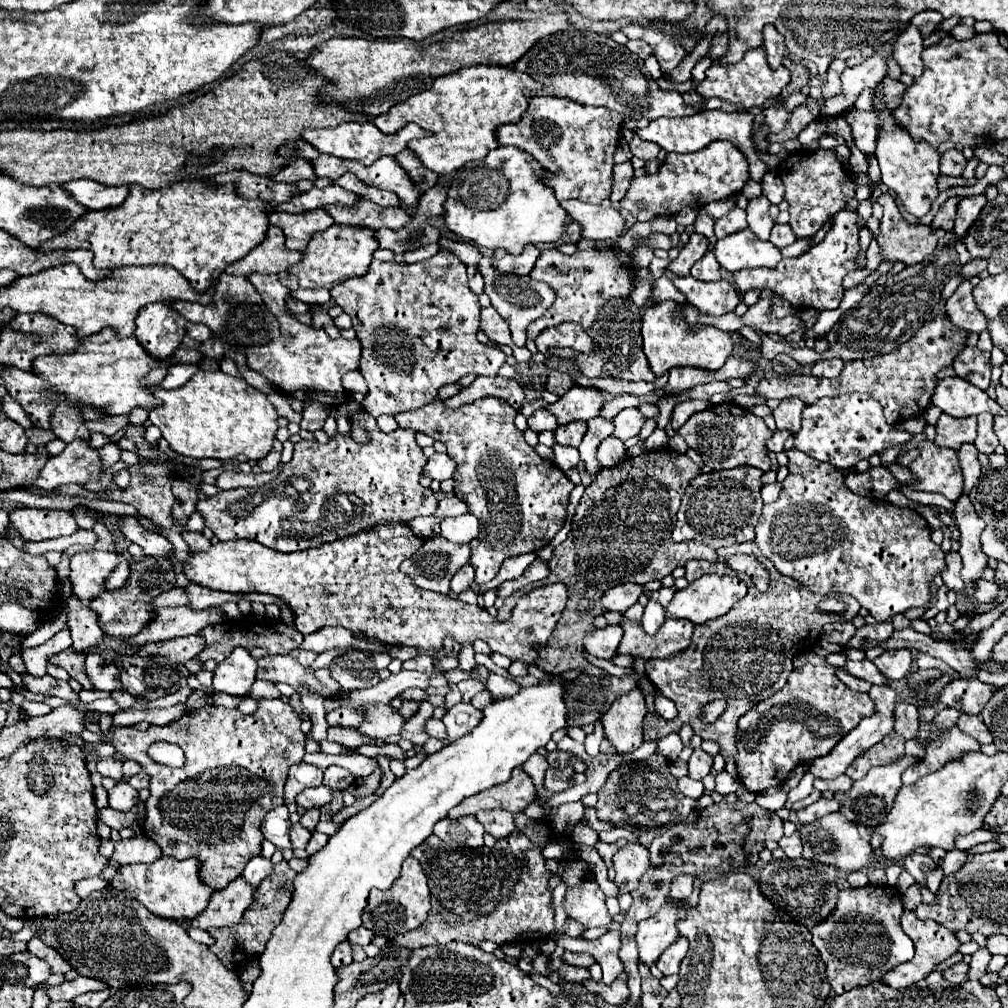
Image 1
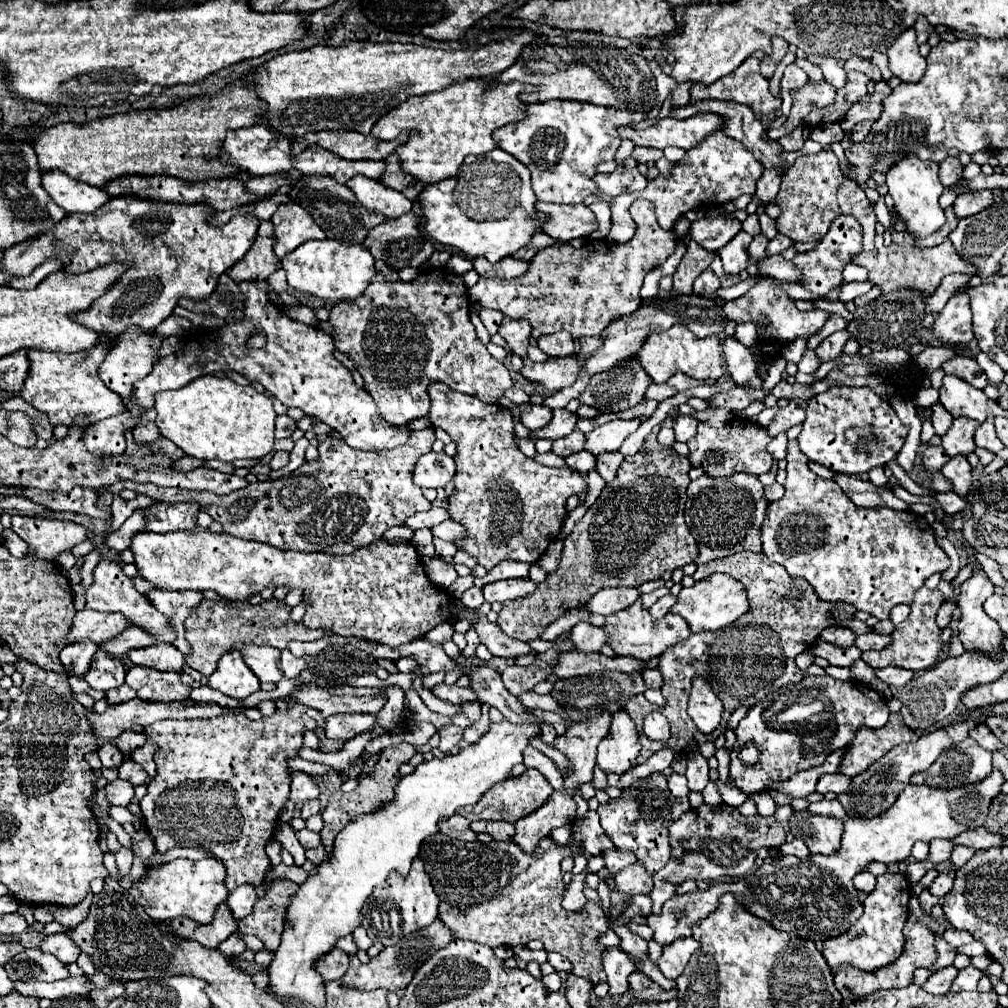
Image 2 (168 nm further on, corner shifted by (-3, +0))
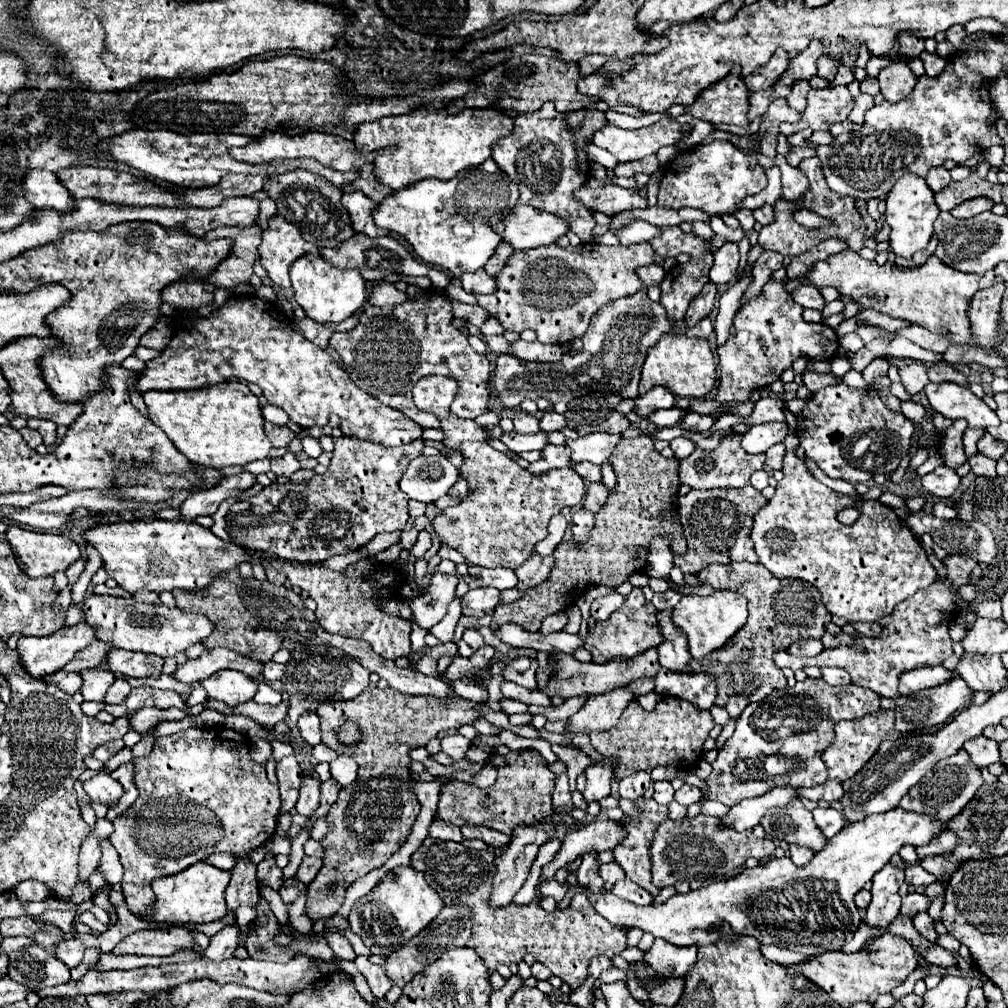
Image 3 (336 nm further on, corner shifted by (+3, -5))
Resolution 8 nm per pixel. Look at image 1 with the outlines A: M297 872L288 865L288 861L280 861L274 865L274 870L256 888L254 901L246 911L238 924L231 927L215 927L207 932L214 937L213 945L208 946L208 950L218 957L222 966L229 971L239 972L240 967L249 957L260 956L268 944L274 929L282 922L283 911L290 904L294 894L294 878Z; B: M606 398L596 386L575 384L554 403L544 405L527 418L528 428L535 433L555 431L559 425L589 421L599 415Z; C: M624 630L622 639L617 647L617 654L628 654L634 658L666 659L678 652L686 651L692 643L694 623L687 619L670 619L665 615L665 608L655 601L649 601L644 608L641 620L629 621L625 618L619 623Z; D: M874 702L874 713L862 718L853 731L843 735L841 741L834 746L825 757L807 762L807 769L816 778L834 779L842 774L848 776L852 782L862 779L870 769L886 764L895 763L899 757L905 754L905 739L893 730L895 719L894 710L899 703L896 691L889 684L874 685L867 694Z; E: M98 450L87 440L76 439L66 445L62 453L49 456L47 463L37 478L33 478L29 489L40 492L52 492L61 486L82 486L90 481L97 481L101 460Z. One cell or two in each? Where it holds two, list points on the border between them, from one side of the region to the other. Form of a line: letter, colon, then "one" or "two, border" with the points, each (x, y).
A: one
B: two, border (542, 406), (553, 414), (559, 424)
C: two, border (666, 617), (652, 635), (643, 630), (639, 621)
D: two, border (892, 729), (880, 742), (862, 752), (845, 769), (845, 773)
E: one

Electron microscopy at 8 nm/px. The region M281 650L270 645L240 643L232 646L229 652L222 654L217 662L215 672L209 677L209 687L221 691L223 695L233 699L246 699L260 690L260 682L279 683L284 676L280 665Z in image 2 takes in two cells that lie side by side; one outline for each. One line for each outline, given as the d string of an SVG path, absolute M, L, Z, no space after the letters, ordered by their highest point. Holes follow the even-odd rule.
M240 643L232 646L229 652L237 651L253 671L259 682L279 683L284 676L280 665L281 650L270 645Z
M237 651L225 652L209 677L209 687L233 699L246 699L260 690L260 682Z

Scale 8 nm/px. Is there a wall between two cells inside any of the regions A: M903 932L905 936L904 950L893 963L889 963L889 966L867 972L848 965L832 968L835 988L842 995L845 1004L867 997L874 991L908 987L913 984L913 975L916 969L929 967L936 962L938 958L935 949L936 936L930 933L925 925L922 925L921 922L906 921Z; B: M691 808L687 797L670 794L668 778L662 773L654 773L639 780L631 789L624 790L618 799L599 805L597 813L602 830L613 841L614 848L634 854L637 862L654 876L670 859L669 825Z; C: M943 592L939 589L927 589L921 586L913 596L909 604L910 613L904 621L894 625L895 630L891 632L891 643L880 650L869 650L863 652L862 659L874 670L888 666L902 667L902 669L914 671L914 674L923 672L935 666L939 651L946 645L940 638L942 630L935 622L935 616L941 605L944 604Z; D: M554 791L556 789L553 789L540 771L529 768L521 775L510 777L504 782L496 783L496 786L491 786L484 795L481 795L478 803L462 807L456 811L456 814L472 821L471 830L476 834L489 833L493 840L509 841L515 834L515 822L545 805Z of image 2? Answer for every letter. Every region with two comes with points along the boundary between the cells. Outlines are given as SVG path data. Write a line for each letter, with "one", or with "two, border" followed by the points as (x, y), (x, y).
A: one
B: one
C: one
D: two, border (472, 822), (475, 819), (505, 820), (513, 824)

